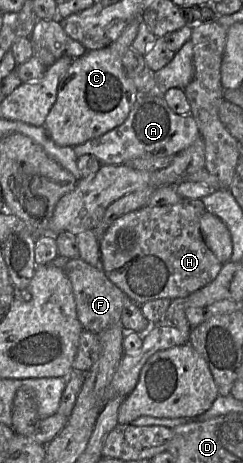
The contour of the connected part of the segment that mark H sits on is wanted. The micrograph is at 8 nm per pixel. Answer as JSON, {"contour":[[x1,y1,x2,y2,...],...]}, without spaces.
{"contour":[[189,198,174,205,144,206,119,217,99,239,100,267,138,305,157,299,186,298,211,283,223,266,202,236,200,219,205,212,201,199]]}

